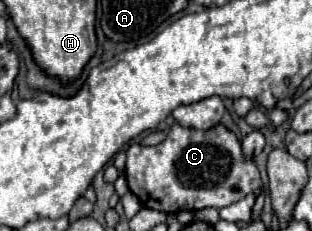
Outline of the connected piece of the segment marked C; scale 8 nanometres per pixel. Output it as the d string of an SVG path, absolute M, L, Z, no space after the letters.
M174 124L162 144L134 148L134 152L126 152L126 180L146 208L166 214L206 206L220 210L242 200L250 192L260 194L262 180L256 164L244 160L238 138L222 124L206 132Z

